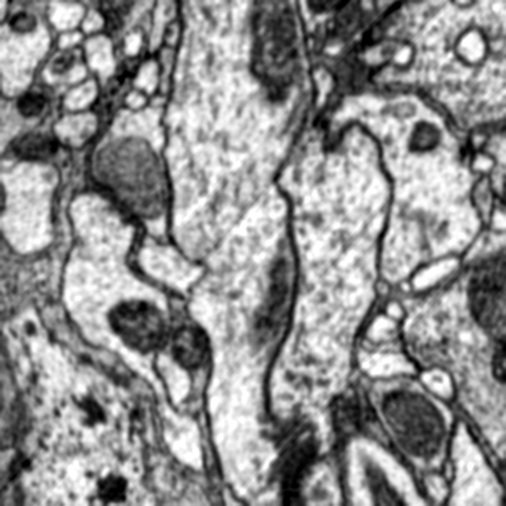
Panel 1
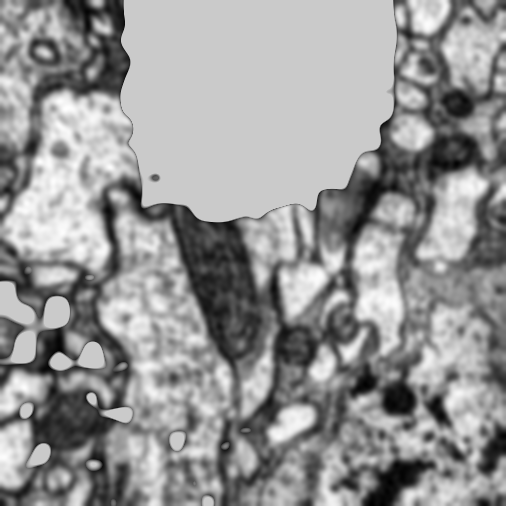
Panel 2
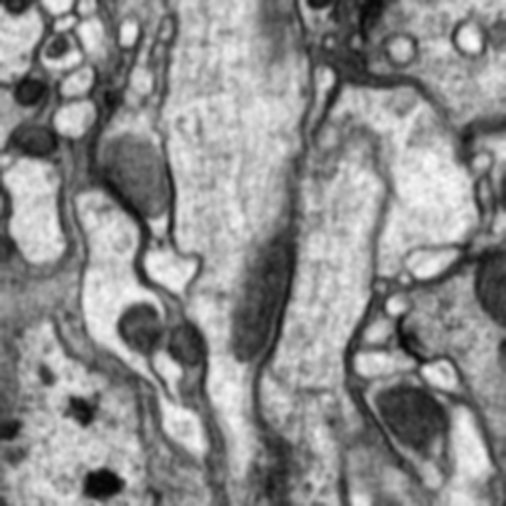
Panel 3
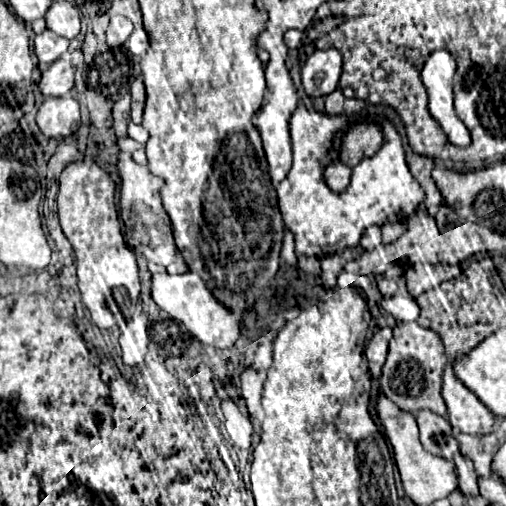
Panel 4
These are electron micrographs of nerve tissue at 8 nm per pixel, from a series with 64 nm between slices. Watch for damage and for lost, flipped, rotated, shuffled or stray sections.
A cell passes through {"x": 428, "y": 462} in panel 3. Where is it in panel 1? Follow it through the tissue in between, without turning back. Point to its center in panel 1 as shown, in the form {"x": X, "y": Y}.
{"x": 437, "y": 489}

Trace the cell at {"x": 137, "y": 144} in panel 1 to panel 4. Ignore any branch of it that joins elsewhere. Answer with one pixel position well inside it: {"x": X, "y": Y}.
{"x": 147, "y": 227}

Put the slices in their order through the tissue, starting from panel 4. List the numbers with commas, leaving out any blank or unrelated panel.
4, 2, 3, 1

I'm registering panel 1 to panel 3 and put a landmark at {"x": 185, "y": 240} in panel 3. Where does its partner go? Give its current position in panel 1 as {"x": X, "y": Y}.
{"x": 186, "y": 243}

